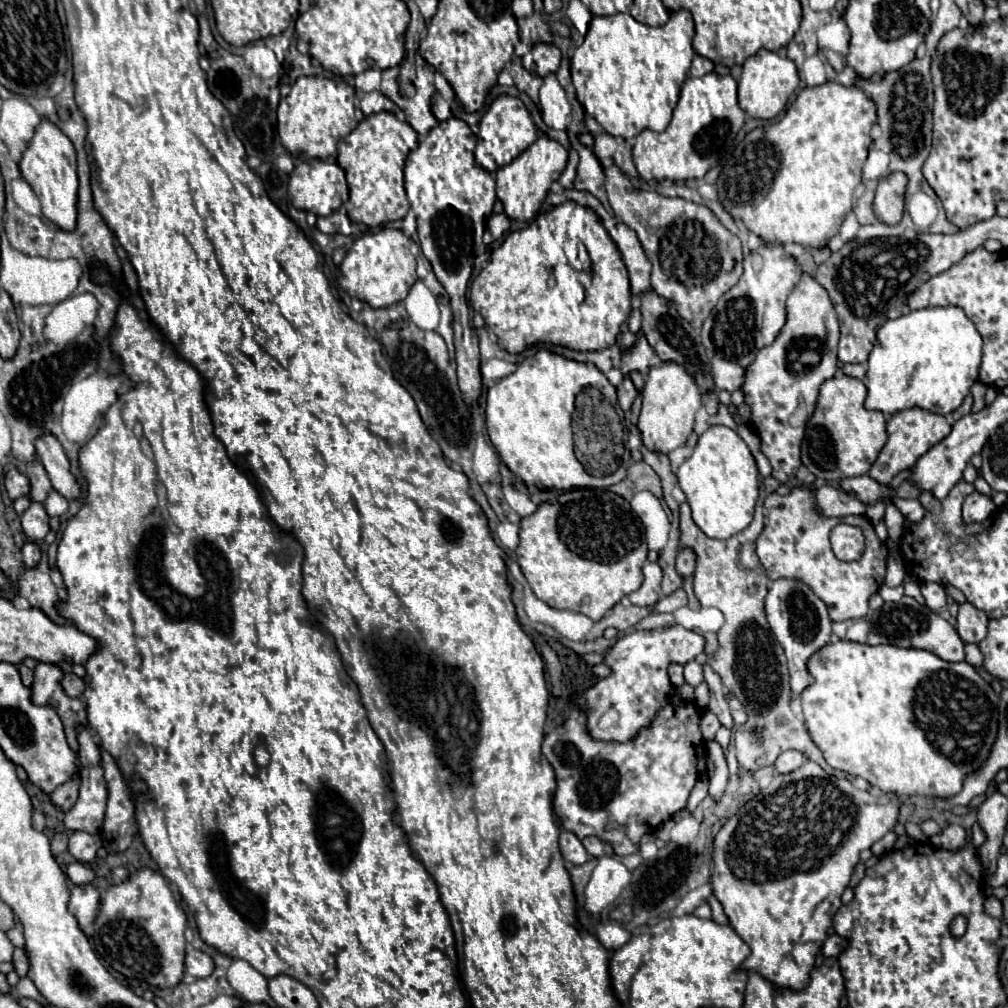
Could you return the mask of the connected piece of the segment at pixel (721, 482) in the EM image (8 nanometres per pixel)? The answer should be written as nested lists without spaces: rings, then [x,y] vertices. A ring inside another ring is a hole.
[[[716,425],[710,427],[700,439],[694,449],[694,453],[680,465],[676,471],[678,475],[678,485],[684,491],[690,507],[692,507],[692,519],[694,523],[712,539],[728,539],[742,529],[746,529],[754,517],[754,505],[758,499],[758,467],[756,461],[748,449],[748,445],[738,437],[738,433],[730,427]]]

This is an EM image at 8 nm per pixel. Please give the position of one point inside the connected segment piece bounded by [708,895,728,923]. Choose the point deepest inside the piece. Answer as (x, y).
(718, 915)

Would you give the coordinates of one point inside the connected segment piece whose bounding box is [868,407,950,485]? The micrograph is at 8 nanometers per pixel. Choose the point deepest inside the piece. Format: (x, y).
(913, 432)

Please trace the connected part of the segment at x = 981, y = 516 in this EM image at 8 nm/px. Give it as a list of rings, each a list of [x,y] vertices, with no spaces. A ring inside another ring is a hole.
[[[974,491],[964,501],[962,519],[964,519],[964,523],[980,523],[980,521],[988,519],[994,513],[994,509],[996,509],[996,505],[992,503],[990,497],[980,495],[980,493]]]

